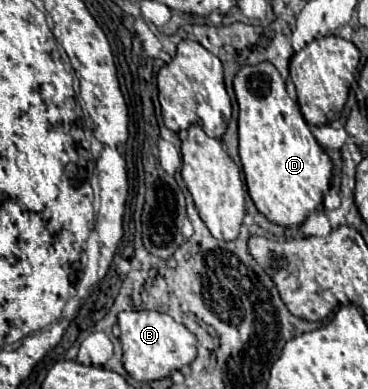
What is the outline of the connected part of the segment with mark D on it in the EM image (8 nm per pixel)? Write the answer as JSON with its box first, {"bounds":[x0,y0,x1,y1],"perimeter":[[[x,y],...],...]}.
{"bounds":[233,63,331,227],"perimeter":[[[257,63],[257,65],[245,65],[233,79],[235,97],[239,103],[239,157],[241,167],[245,173],[247,191],[257,205],[257,209],[273,223],[283,227],[295,227],[301,225],[309,213],[313,213],[327,193],[327,187],[331,185],[331,159],[327,153],[315,143],[315,137],[305,123],[297,103],[287,95],[285,81],[275,69],[273,63]]]}

